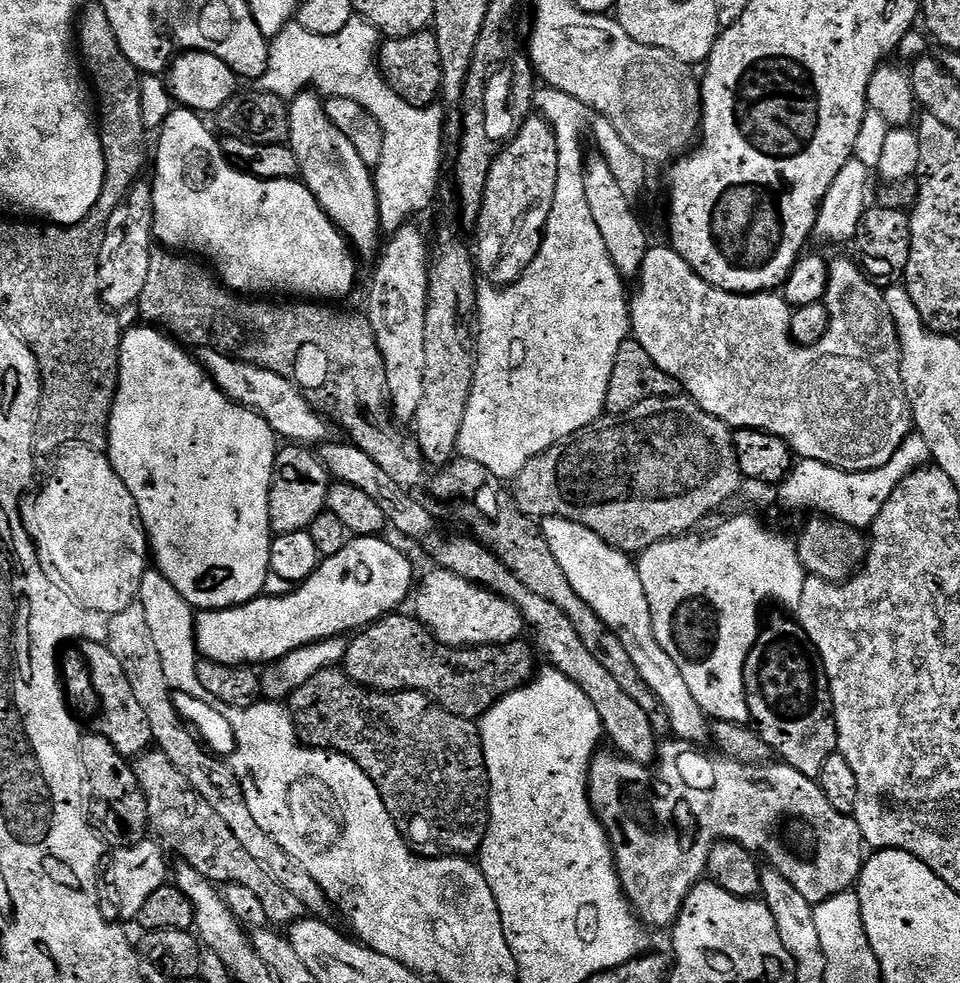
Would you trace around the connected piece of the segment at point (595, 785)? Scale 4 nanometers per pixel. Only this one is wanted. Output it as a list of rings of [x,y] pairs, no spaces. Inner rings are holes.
[[[673,739],[671,743],[659,745],[658,759],[654,766],[636,764],[633,760],[625,760],[619,754],[611,754],[612,756],[597,754],[592,757],[592,765],[588,768],[588,798],[592,802],[592,810],[600,819],[600,825],[604,827],[604,833],[608,835],[608,840],[612,843],[612,857],[616,860],[616,872],[620,875],[620,884],[624,888],[624,895],[627,896],[629,904],[632,905],[636,915],[645,925],[651,926],[653,929],[655,929],[654,927],[667,929],[676,923],[678,914],[684,905],[684,899],[690,894],[694,885],[701,883],[702,877],[707,873],[710,850],[719,840],[738,842],[746,850],[763,858],[767,867],[782,874],[782,878],[786,878],[786,882],[790,882],[790,886],[794,886],[794,890],[798,890],[798,894],[802,894],[802,898],[806,898],[806,902],[810,902],[813,906],[826,902],[826,898],[834,898],[834,894],[851,892],[855,889],[866,859],[864,835],[855,818],[847,812],[834,810],[834,806],[830,806],[830,802],[826,802],[826,794],[822,794],[816,780],[806,778],[806,774],[798,774],[798,770],[794,770],[783,762],[739,764],[733,760],[726,760],[719,754],[707,756],[706,753],[700,752],[704,750],[697,750],[690,746],[686,740]]]

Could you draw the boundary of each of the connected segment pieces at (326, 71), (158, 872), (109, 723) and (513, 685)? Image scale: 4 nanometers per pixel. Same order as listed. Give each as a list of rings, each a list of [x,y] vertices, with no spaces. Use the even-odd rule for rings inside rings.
[[[353,18],[350,22],[346,22],[343,30],[338,30],[338,34],[329,36],[310,34],[310,30],[306,30],[299,22],[289,22],[277,36],[271,37],[270,43],[267,45],[266,67],[258,81],[258,88],[259,91],[280,96],[289,102],[299,92],[307,92],[313,88],[321,97],[350,98],[354,102],[358,102],[358,106],[365,108],[378,122],[384,135],[382,158],[376,163],[374,169],[380,219],[384,222],[388,222],[388,220],[408,222],[413,219],[412,215],[419,208],[430,207],[432,199],[436,196],[436,186],[440,178],[440,163],[444,160],[446,112],[440,106],[415,108],[410,106],[410,102],[398,98],[398,94],[394,94],[394,90],[390,90],[383,74],[377,68],[378,45],[381,40],[380,31],[362,18]]]
[[[145,838],[137,844],[128,844],[125,848],[116,848],[107,857],[98,877],[100,885],[100,909],[102,914],[113,922],[135,921],[141,910],[150,899],[150,894],[167,885],[170,880],[170,864],[164,857],[166,848],[159,839]]]
[[[81,639],[78,647],[88,663],[88,676],[92,679],[92,688],[100,699],[100,717],[96,720],[95,731],[104,736],[106,742],[110,742],[110,746],[114,746],[114,750],[118,750],[118,754],[123,756],[135,758],[149,751],[154,744],[150,722],[146,719],[146,713],[143,712],[138,697],[134,695],[133,688],[130,687],[130,678],[126,678],[122,662],[114,658],[107,643],[99,644]]]
[[[385,615],[384,619],[357,631],[347,641],[342,670],[353,682],[361,684],[364,688],[375,688],[377,692],[405,690],[420,692],[423,696],[431,698],[432,703],[441,704],[447,712],[458,718],[479,721],[480,717],[490,711],[503,696],[508,696],[514,689],[522,688],[529,683],[537,671],[537,657],[534,655],[531,643],[513,642],[510,644],[482,644],[474,648],[451,648],[445,644],[438,644],[432,637],[432,633],[419,620],[411,615],[408,615],[409,617],[400,615]]]

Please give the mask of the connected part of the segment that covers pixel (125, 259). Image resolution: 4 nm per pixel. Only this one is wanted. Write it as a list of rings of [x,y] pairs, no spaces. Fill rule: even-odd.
[[[141,178],[124,195],[124,201],[110,214],[108,232],[100,251],[100,287],[104,305],[113,310],[139,305],[142,290],[146,290],[146,278],[150,274],[150,258],[154,251],[154,210],[152,186]]]

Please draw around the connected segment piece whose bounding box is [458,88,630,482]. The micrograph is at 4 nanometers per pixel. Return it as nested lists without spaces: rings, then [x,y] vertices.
[[[548,88],[548,105],[542,109],[542,115],[549,121],[556,132],[558,142],[558,186],[554,190],[554,206],[550,210],[548,225],[544,228],[544,237],[540,243],[534,262],[519,276],[513,284],[500,287],[484,286],[476,293],[476,373],[470,390],[470,402],[466,402],[466,418],[462,418],[460,431],[459,455],[470,462],[478,462],[490,470],[502,481],[511,481],[530,462],[530,458],[542,455],[547,448],[570,438],[578,430],[593,424],[595,420],[605,415],[604,403],[606,390],[610,386],[610,374],[614,374],[614,358],[618,358],[618,346],[630,336],[630,296],[624,293],[625,277],[618,274],[614,262],[610,262],[610,254],[606,254],[606,242],[602,242],[602,233],[594,223],[594,214],[590,214],[590,205],[586,202],[586,186],[584,185],[584,170],[586,159],[580,153],[580,131],[588,124],[590,109],[578,98],[570,98],[570,94],[562,94],[562,90]]]

